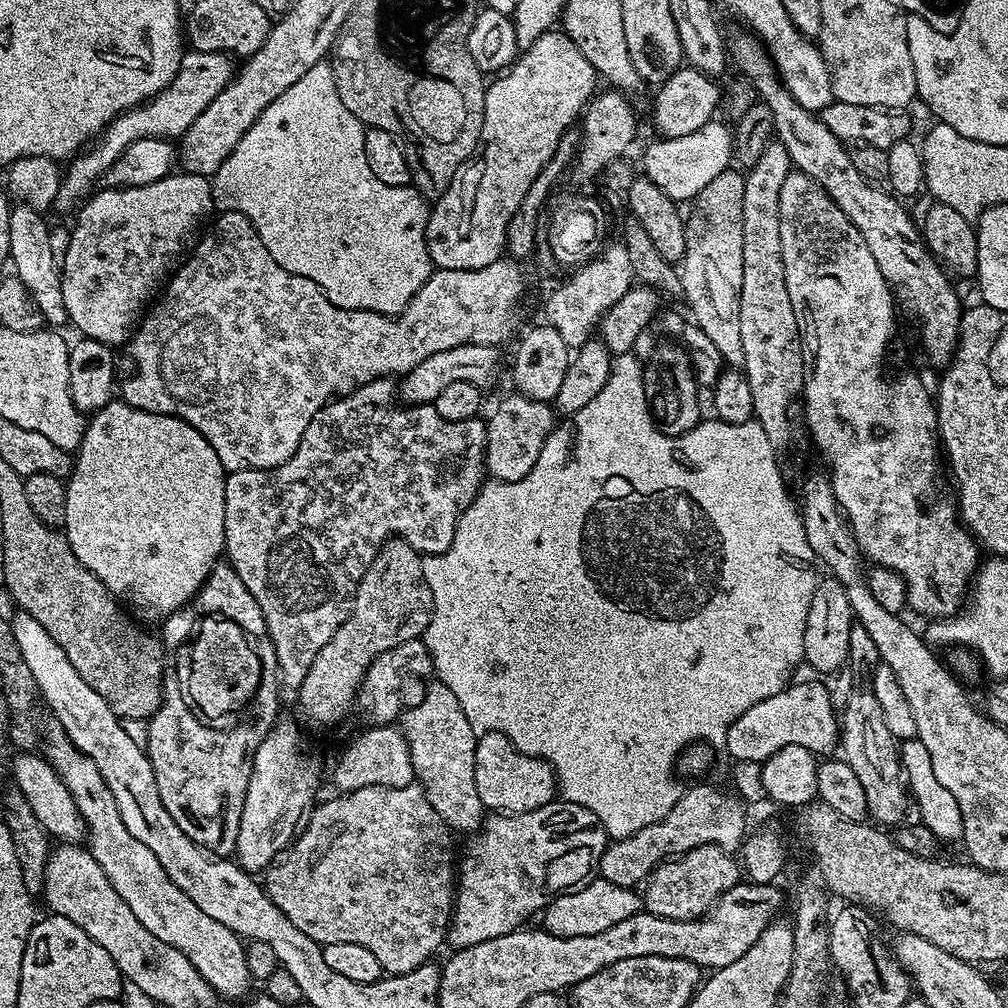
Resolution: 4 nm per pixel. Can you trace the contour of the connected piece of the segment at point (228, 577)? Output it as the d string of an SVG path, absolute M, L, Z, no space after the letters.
M227 562L217 563L199 592L184 607L179 608L176 612L171 612L163 621L162 627L164 627L162 643L165 649L170 650L164 666L164 696L160 699L160 709L151 716L146 724L148 727L146 751L152 763L154 778L158 782L158 798L162 798L162 806L166 806L166 810L170 810L170 818L174 818L174 822L178 822L178 830L182 830L182 834L186 834L186 838L190 838L197 846L217 857L228 858L236 850L238 822L242 818L242 806L246 802L246 790L250 786L254 756L261 742L267 738L272 725L278 720L276 711L280 708L282 681L276 671L274 646L272 639L268 637L268 631L264 625L264 615L258 602L254 602L254 598L246 590L246 586L242 586L242 580L238 578L232 565Z

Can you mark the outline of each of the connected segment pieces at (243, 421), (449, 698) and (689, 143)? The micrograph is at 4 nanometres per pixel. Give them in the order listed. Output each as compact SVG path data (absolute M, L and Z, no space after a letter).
M220 212L217 217L212 229L204 237L199 237L200 245L197 248L195 245L187 259L171 273L166 287L159 293L160 301L158 296L133 331L126 351L132 355L136 373L125 382L122 399L138 410L176 416L194 426L194 430L198 430L198 434L202 434L202 438L206 438L206 442L214 446L214 454L218 454L218 462L222 462L225 473L237 472L243 468L282 466L282 462L286 462L298 450L302 434L306 434L306 426L310 426L314 414L318 414L318 410L322 410L329 400L342 396L345 392L353 392L359 384L409 372L414 366L418 366L418 362L422 362L422 358L438 354L438 350L451 350L453 346L463 344L503 345L503 340L512 332L516 307L519 306L520 295L524 292L524 276L520 273L520 268L516 265L519 263L515 259L501 258L485 268L436 268L398 316L383 316L377 312L346 310L334 306L334 302L330 302L330 298L326 298L324 291L314 282L310 282L310 278L302 278L290 270L282 270L282 266L278 266L278 262L270 258L270 250L262 246L262 238L258 238L254 226L241 212Z
M433 682L428 693L409 710L399 721L398 727L403 732L410 762L414 766L414 774L426 798L434 810L438 810L438 818L445 820L453 833L480 831L486 815L482 798L478 798L478 782L474 782L474 758L478 733L472 729L466 714L462 714L462 706L458 706L458 698L454 698L454 690L450 686Z
M713 118L691 134L656 138L644 152L647 175L672 200L691 201L717 174L731 167L734 158L732 140L728 129Z

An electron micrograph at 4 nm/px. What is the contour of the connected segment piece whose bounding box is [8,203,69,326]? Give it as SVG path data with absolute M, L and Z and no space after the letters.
M17 203L12 208L12 213L8 221L10 222L10 250L8 251L8 260L12 264L11 271L19 280L24 283L26 290L32 296L32 303L36 308L42 310L45 325L60 326L56 324L69 323L68 311L66 310L66 298L62 298L62 275L61 265L58 263L58 252L52 249L52 236L48 233L48 224L44 221L45 217L39 212L35 212L30 206Z

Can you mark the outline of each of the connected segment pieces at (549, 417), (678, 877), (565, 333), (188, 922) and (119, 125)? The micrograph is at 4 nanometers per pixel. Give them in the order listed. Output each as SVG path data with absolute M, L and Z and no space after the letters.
M510 392L494 408L487 419L487 450L484 453L485 471L497 481L521 480L533 469L545 440L556 424L553 407L542 400L530 399Z
M702 845L657 865L643 885L642 904L655 916L679 920L701 919L715 907L722 893L742 878L739 861L721 846Z
M623 243L611 244L600 252L598 258L577 267L571 273L573 276L565 284L558 285L544 304L543 319L551 324L554 330L558 330L562 342L566 342L570 350L580 348L587 340L593 339L594 329L606 313L617 304L622 294L626 294L629 288L633 287L630 254L626 254Z
M49 724L42 732L42 755L54 766L62 782L66 782L66 790L70 790L70 798L74 798L74 806L78 806L78 814L84 819L86 847L98 866L102 866L102 874L110 878L110 886L118 890L118 898L130 906L134 918L138 918L154 938L162 938L162 942L182 950L213 990L233 1002L247 997L248 984L253 983L253 978L246 966L245 941L222 926L222 922L214 922L214 918L209 918L186 898L170 880L170 874L162 870L158 857L126 830L126 822L122 822L122 814L118 814L118 802L114 802L114 794L110 794L110 786L106 786L98 766L73 746L60 724Z
M185 51L178 66L178 74L174 74L174 78L157 96L152 96L129 112L113 118L95 142L71 157L67 165L69 168L65 167L62 172L54 205L55 211L75 213L97 187L96 180L98 184L106 174L106 170L124 153L126 146L130 146L130 142L138 142L142 138L162 140L183 137L185 130L194 122L194 118L198 118L198 114L206 111L210 102L214 102L214 98L218 98L218 94L222 94L224 87L232 81L234 75L232 63L233 57L226 52Z

